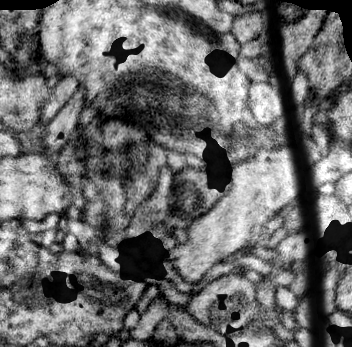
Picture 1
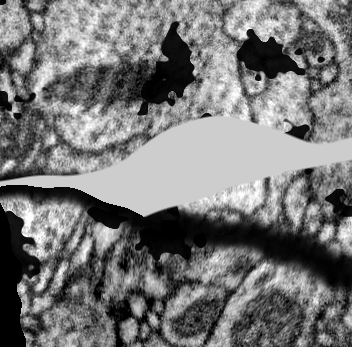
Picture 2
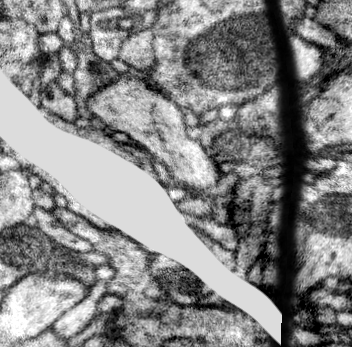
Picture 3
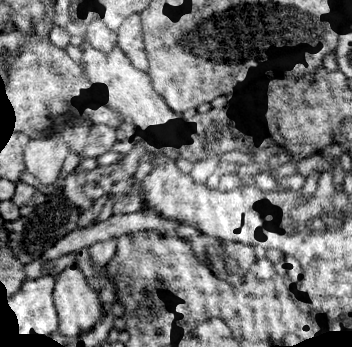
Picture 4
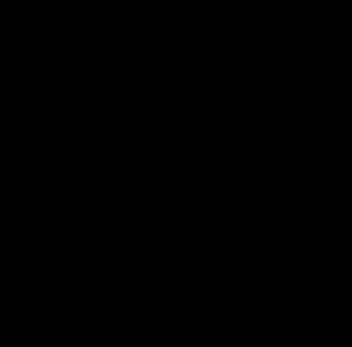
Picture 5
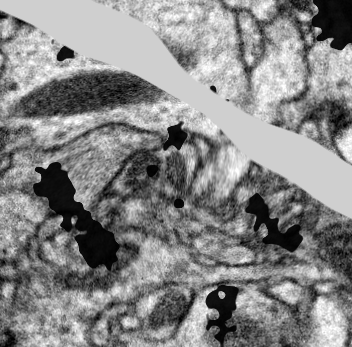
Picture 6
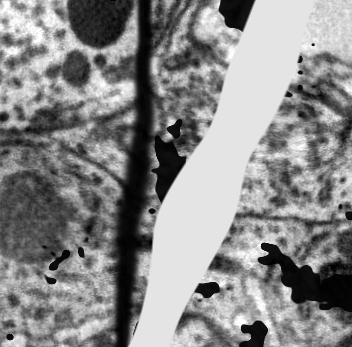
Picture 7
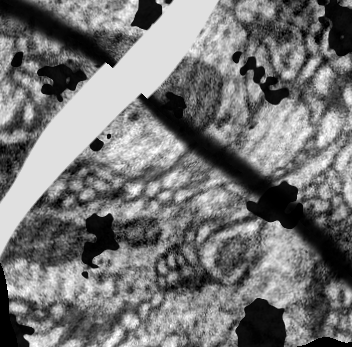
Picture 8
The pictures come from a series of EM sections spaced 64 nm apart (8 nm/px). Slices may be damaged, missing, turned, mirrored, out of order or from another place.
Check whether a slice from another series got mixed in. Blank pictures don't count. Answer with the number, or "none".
7

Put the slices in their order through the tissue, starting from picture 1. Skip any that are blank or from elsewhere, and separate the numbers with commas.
1, 3, 8, 4, 6, 2

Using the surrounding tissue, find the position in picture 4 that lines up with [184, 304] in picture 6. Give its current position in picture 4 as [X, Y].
[205, 260]

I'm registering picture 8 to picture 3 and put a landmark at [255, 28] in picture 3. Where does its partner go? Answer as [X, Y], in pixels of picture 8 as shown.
[115, 50]

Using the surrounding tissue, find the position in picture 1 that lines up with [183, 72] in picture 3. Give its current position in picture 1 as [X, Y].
[226, 128]

